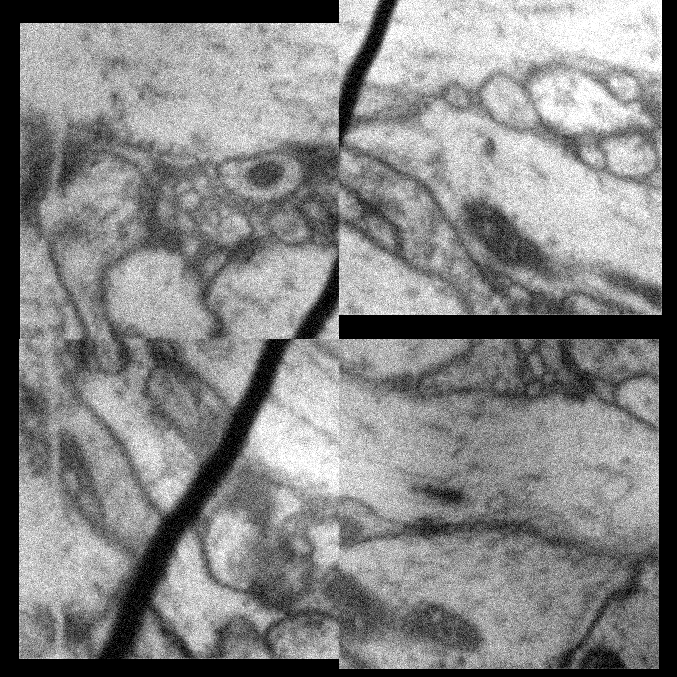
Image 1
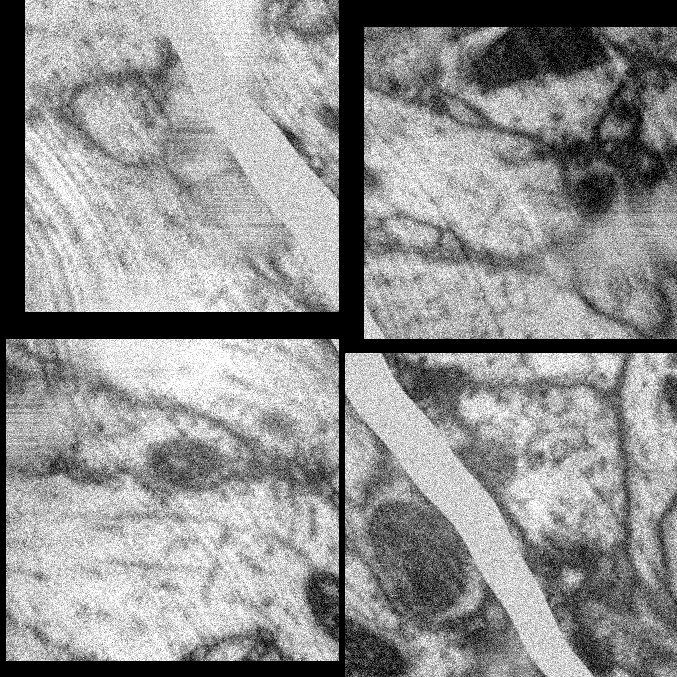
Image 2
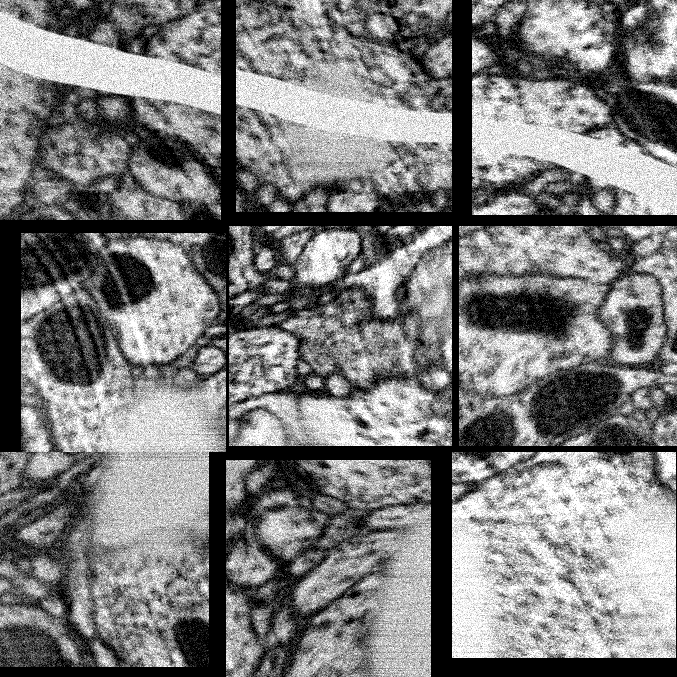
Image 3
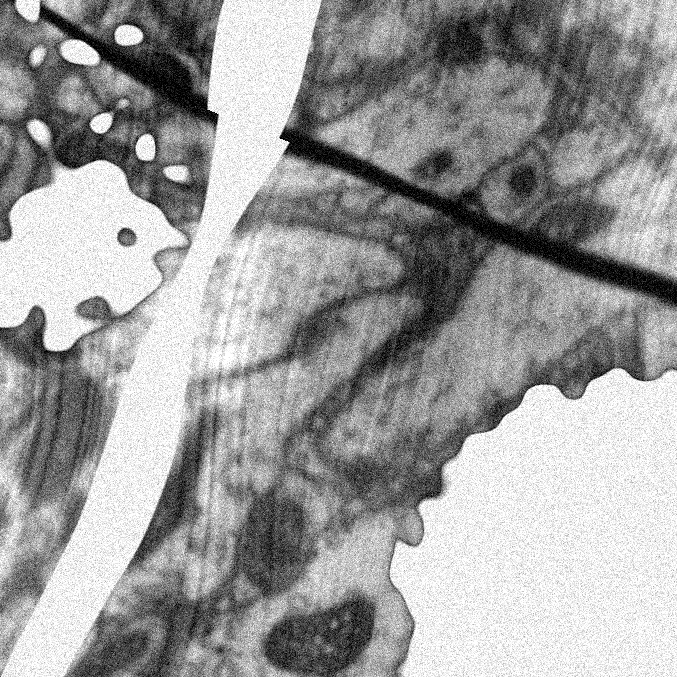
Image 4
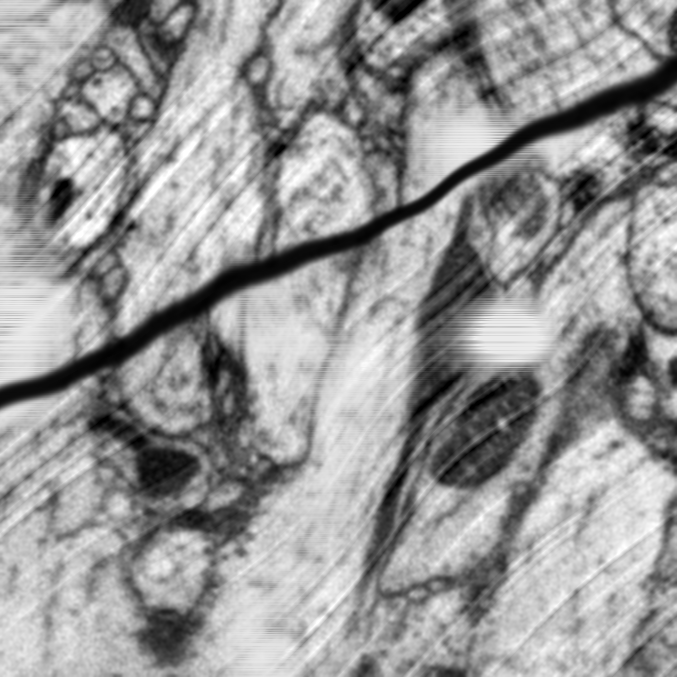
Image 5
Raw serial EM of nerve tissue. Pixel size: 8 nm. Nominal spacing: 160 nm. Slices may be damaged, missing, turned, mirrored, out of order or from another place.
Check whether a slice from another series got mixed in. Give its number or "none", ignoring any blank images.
3

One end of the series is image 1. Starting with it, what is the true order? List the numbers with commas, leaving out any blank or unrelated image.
1, 5, 2, 4

